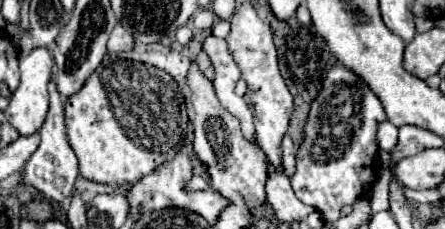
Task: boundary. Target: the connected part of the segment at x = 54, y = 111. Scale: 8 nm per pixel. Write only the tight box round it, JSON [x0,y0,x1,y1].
[21,79,79,203]

